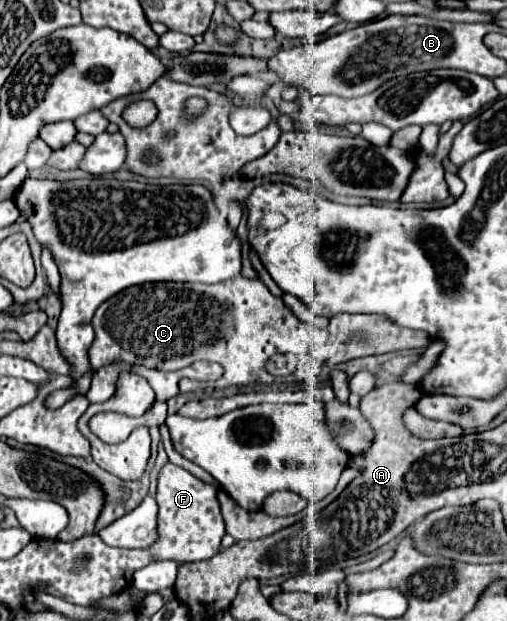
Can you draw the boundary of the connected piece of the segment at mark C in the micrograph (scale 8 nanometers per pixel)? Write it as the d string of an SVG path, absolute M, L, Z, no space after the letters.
M235 276L219 284L149 282L149 284L125 288L97 308L93 316L93 328L95 328L95 338L97 338L93 346L89 348L93 370L101 368L103 364L109 364L111 360L145 364L147 368L157 368L157 370L167 370L167 372L185 368L197 360L219 362L223 366L225 372L217 382L191 380L189 384L189 380L183 378L179 382L181 392L195 392L199 388L209 388L209 386L225 388L225 386L243 386L243 384L253 384L253 382L271 382L273 376L265 368L271 356L275 354L301 356L301 354L307 354L309 348L313 348L315 344L321 344L327 338L327 330L319 330L299 320L283 304L281 298L275 298L265 288L261 280L249 280L245 276Z

